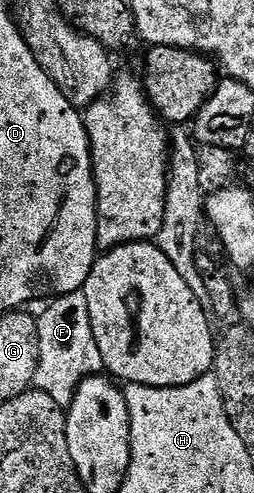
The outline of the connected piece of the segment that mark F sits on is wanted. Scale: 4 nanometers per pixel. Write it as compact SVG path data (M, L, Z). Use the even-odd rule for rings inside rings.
M83 290L67 293L54 297L52 302L41 314L36 317L38 334L38 360L37 368L34 370L32 387L47 396L52 397L53 402L61 407L68 407L75 398L80 383L87 378L96 377L104 371L103 361L98 339L95 339L92 332L92 322L89 320L88 304L90 297Z

